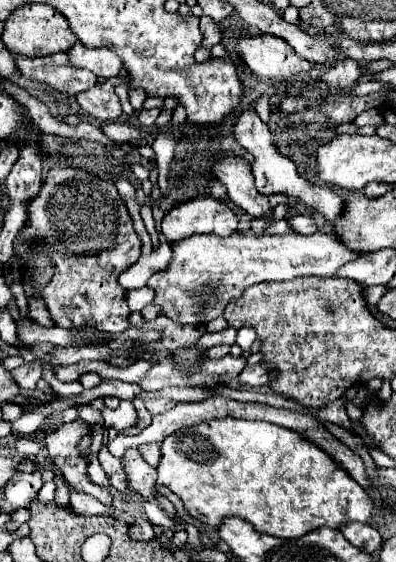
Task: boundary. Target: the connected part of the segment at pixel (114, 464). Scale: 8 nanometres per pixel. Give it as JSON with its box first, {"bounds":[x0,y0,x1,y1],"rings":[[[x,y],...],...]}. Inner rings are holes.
{"bounds":[99,443,129,493],"rings":[[[103,443],[101,445],[101,451],[99,451],[99,463],[109,479],[109,485],[113,485],[117,491],[121,493],[129,493],[129,487],[127,487],[127,481],[125,481],[125,471],[123,471],[123,463],[121,459],[113,457],[109,451],[107,451],[107,445]]]}

